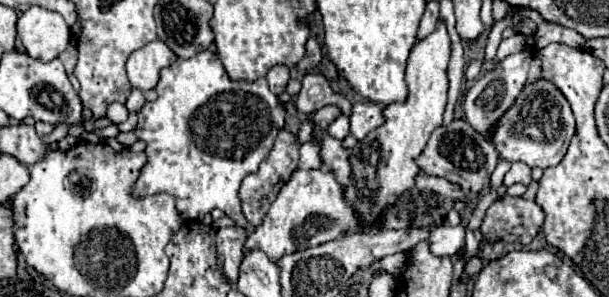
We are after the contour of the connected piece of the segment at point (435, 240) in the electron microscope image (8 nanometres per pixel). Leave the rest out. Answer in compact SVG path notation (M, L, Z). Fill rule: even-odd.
M454 200L454 210L460 212L462 224L458 226L443 224L430 234L428 238L430 240L430 250L436 256L453 256L458 248L463 247L465 242L464 216L466 216L464 208L466 206L462 204L462 200ZM448 228L450 228L450 232L448 232Z

